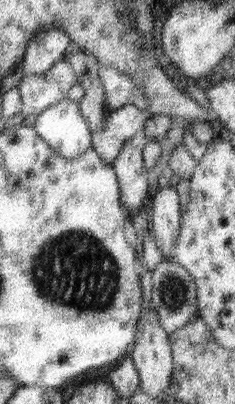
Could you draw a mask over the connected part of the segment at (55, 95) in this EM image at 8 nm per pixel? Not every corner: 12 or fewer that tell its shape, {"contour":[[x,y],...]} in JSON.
{"contour":[[67,57],[23,76],[20,119],[59,104],[78,82]]}

